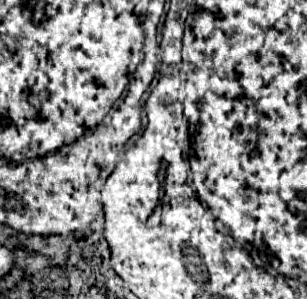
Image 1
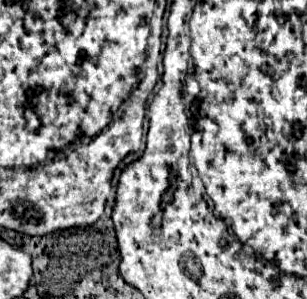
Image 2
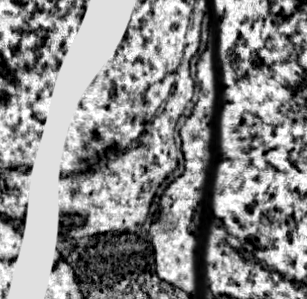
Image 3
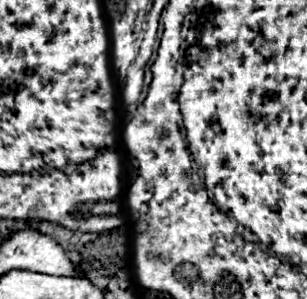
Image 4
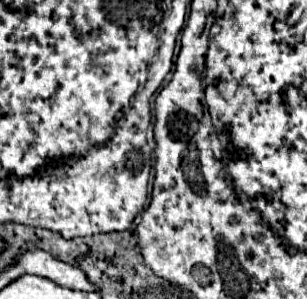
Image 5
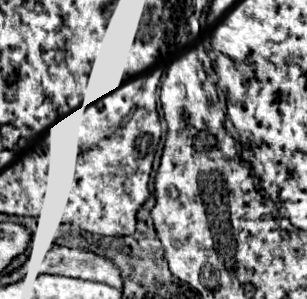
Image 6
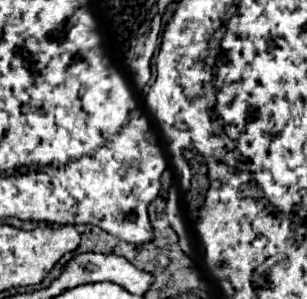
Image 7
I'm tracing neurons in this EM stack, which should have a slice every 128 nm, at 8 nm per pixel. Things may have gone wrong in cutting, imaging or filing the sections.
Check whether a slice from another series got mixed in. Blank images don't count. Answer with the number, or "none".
none

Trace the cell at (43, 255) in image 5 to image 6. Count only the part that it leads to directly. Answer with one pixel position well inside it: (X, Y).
(73, 263)

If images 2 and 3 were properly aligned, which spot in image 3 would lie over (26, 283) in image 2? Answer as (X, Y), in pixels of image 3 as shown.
(56, 286)

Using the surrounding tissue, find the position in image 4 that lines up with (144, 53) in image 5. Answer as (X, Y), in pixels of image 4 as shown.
(125, 57)

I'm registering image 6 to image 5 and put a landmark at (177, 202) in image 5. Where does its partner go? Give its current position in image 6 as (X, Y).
(183, 197)

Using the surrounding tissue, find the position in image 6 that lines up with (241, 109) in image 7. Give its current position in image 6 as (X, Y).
(259, 97)

